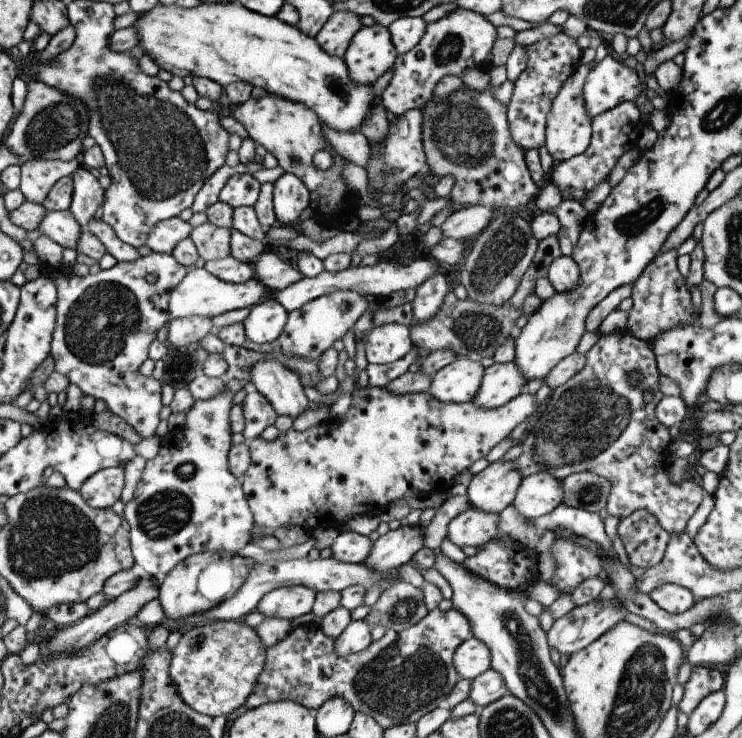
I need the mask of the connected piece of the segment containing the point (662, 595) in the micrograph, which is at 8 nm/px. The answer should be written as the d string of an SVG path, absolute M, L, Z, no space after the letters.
M672 583L653 588L648 596L664 612L675 615L687 611L695 602L694 597L687 588L682 588Z

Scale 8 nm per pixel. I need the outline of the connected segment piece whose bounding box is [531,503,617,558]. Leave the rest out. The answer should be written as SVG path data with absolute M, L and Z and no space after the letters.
M561 503L548 514L531 521L531 524L533 524L533 528L536 528L539 536L542 536L546 531L554 532L556 528L563 528L572 535L583 536L583 538L595 542L603 550L605 556L617 558L611 541L607 539L605 534L603 520L599 518L597 513L571 508Z

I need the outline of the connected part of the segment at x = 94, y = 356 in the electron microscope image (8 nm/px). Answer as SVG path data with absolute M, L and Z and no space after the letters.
M153 253L139 256L132 262L117 262L109 270L88 274L79 278L75 274L51 272L49 279L56 289L56 322L50 341L49 355L53 359L54 371L63 374L82 394L94 400L102 400L107 410L129 424L141 439L153 437L159 424L161 406L161 384L151 376L137 372L148 359L149 344L156 338L156 332L169 322L167 300L169 292L187 274L170 253Z

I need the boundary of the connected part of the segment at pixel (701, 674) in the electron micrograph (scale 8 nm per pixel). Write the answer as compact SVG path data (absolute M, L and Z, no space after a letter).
M693 667L689 679L683 685L683 697L677 710L688 716L705 696L721 690L723 682L723 676L715 668Z

